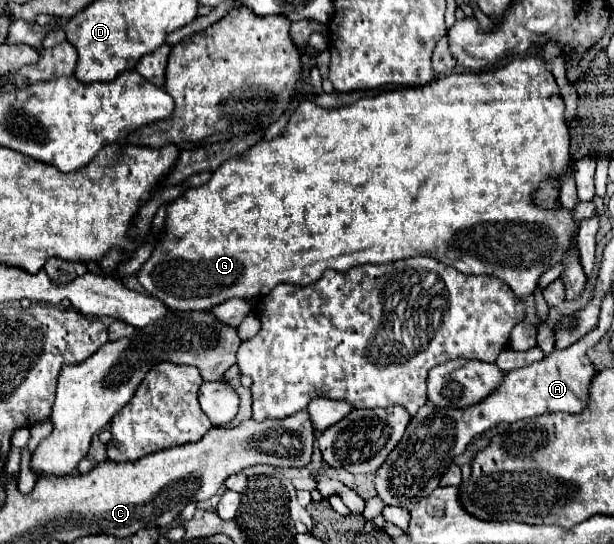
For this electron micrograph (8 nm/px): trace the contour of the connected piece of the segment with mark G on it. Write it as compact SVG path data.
M524 57L514 59L512 63L480 73L450 73L444 77L434 79L432 83L422 86L400 86L398 89L385 91L378 97L358 99L356 103L342 105L342 107L320 107L312 101L302 101L296 113L290 117L284 131L270 139L258 141L250 151L226 161L218 171L212 173L210 181L200 187L188 189L178 201L166 207L166 221L162 229L162 239L154 247L150 259L138 271L138 283L158 301L168 305L172 311L186 311L186 309L212 309L218 303L224 303L232 297L240 299L260 299L260 295L268 295L278 283L290 285L312 285L316 283L326 269L334 271L348 271L356 265L380 265L392 263L406 257L428 255L434 257L450 267L456 267L462 273L470 275L496 275L504 279L510 289L518 295L534 293L538 285L538 277L558 261L566 263L562 279L566 283L568 301L582 295L586 285L586 275L580 265L578 249L572 247L572 231L580 225L582 219L594 213L594 203L579 201L574 213L558 207L558 211L544 211L532 203L532 195L538 189L540 181L546 177L564 177L570 163L570 135L564 123L564 101L558 93L558 85L554 75L550 73L548 65L540 57Z

